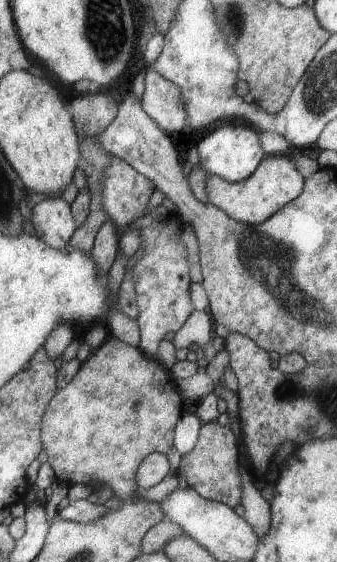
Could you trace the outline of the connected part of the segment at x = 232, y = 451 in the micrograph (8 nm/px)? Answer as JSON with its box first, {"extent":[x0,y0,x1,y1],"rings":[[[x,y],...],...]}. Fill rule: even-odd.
{"extent":[178,419,242,508],"rings":[[[222,419],[203,423],[198,428],[197,445],[183,456],[178,473],[185,477],[188,486],[194,487],[203,497],[236,508],[242,502],[239,442],[236,425],[227,424]]]}

